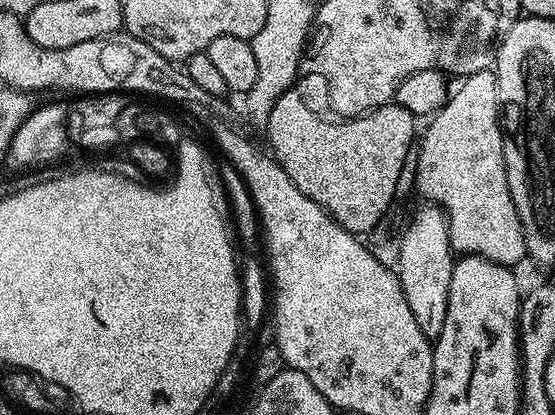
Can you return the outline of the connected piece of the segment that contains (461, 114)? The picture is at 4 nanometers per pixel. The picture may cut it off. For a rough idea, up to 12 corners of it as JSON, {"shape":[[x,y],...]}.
{"shape":[[486,68],[430,117],[415,188],[451,251],[527,256],[509,194],[497,78]]}

